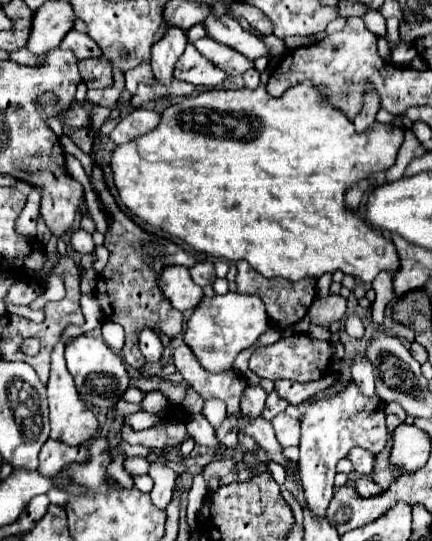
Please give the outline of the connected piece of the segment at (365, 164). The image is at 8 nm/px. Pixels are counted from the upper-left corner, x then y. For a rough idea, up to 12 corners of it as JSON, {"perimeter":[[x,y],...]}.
{"perimeter":[[310,83],[210,89],[112,151],[122,203],[300,281],[396,271],[344,209],[392,167]]}

